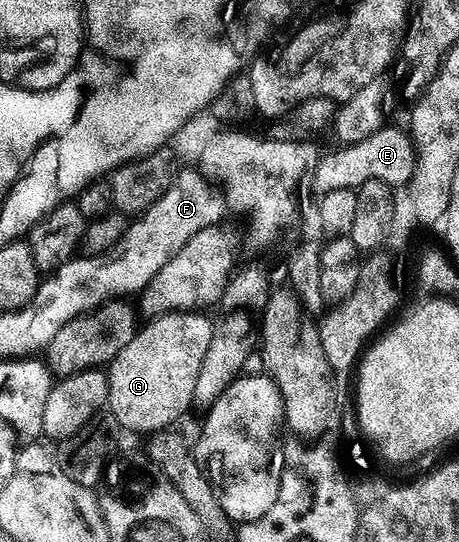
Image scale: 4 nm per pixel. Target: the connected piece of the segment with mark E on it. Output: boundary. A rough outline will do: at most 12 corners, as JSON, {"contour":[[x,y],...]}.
{"contour":[[396,128],[321,155],[317,195],[412,178],[415,147]]}

